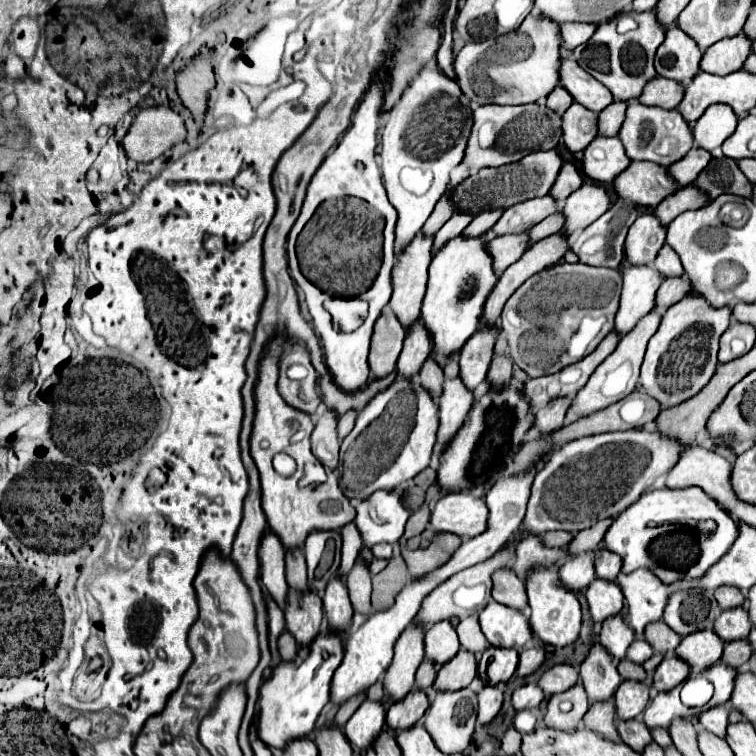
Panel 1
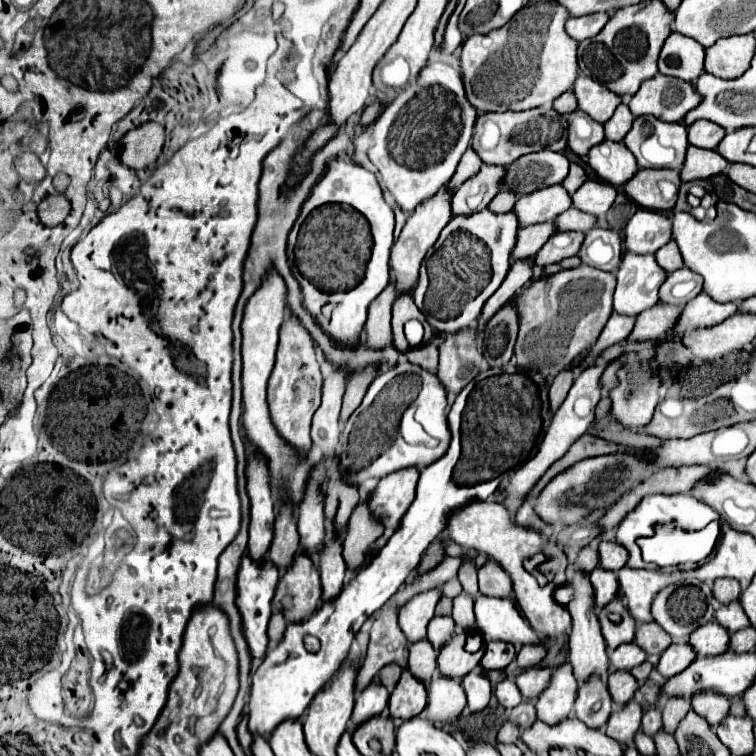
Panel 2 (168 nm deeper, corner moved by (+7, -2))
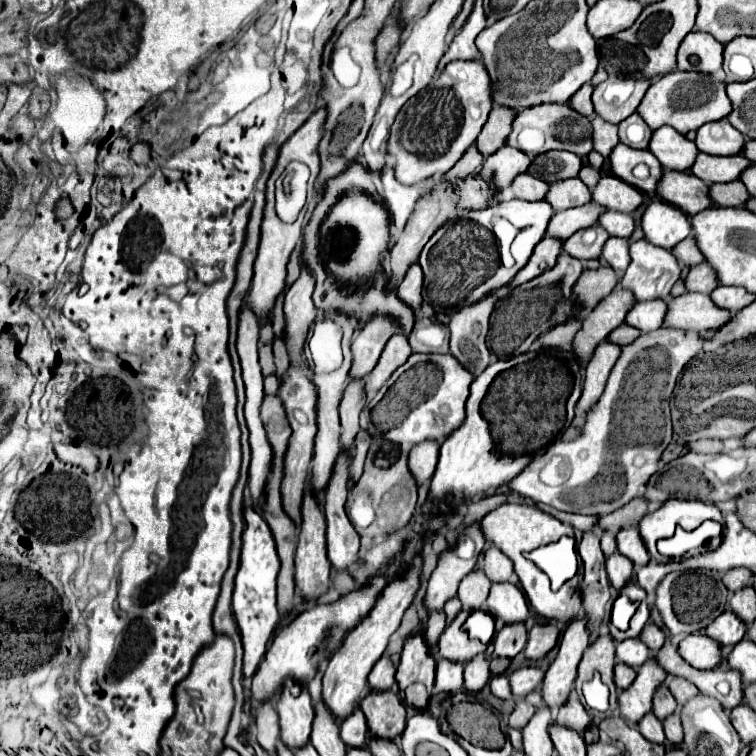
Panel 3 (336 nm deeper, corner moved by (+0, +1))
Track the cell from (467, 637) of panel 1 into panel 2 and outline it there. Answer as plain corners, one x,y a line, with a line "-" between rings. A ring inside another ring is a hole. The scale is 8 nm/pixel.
461,593
459,597
453,599
453,621
457,625
457,629
465,631
465,633
473,633
475,631
475,615
473,615
473,599
465,593

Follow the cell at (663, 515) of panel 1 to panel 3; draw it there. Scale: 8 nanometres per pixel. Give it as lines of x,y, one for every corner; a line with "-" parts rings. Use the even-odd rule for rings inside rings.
668,500
652,514
646,514
640,522
640,536
646,542
646,548
652,558
662,560
656,550
656,542
662,538
670,538
676,526
684,530
698,528
704,520
716,520
724,524
720,510
714,504
704,504
700,500

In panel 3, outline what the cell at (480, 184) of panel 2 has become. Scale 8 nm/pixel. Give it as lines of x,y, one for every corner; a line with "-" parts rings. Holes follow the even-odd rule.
502,146
502,150
498,150
498,152
494,152
488,160
486,160
486,164
482,166
482,170
480,170
480,178
482,180
496,180
496,184
498,184
498,188
500,190
504,190
506,186
510,186
512,184
512,180
518,176
518,174
522,174
522,172
526,172
528,170
528,164
530,164
532,160
524,154
524,152
520,152
520,150
516,150
516,148
508,148
508,146

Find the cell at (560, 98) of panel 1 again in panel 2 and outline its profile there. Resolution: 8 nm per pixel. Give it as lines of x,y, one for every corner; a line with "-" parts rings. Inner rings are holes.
567,91
565,95
559,95
553,101
553,109
557,113
571,113
571,111
575,111
575,107
577,107
577,101
575,101
575,95
571,91

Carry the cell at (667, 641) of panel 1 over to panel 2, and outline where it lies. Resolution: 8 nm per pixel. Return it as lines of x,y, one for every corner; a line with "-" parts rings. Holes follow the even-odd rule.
651,621
651,623
643,623
635,631
635,643
647,655
661,655
671,645
671,637
669,637
669,633
665,633
661,629
661,625
657,625
655,621

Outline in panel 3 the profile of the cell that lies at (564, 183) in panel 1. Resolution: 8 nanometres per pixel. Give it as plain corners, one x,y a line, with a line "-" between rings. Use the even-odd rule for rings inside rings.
584,166
584,168
580,170
578,178
592,190
592,188
598,184
598,180
600,180
600,172
598,172
596,168
592,168
592,166

